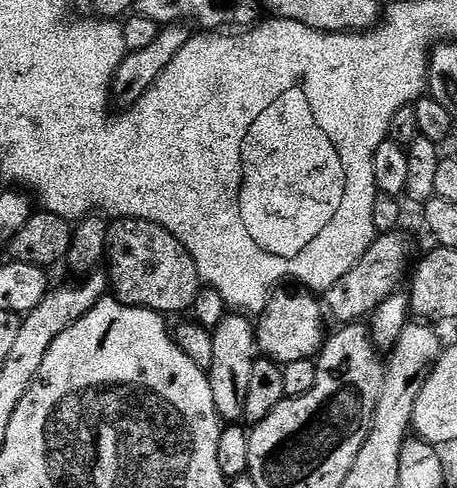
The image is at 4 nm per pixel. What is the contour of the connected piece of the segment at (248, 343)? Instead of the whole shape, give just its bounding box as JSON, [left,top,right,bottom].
[207,313,259,424]

